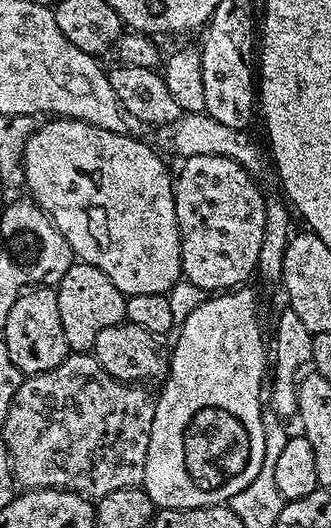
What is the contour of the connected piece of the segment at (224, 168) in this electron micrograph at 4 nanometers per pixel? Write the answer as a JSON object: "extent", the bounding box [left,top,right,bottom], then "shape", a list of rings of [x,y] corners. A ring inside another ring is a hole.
{"extent":[173,154,265,294],"shape":[[[201,154],[200,156],[189,156],[182,161],[183,169],[179,176],[174,177],[173,187],[175,189],[175,213],[177,214],[177,226],[179,227],[179,245],[183,254],[183,276],[193,286],[201,286],[209,294],[218,293],[220,290],[235,290],[248,283],[247,276],[254,277],[259,266],[259,255],[261,254],[261,236],[265,230],[265,196],[255,185],[256,177],[246,172],[241,165],[228,156],[214,156],[213,154]]]}

